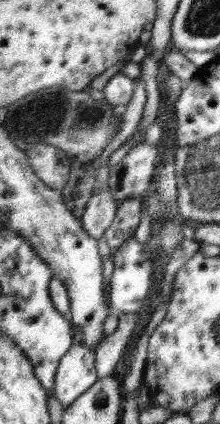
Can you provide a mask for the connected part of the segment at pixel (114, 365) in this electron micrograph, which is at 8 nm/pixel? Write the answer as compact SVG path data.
M123 312L118 316L116 331L107 335L105 341L102 341L101 345L94 351L97 373L100 374L101 379L118 373L127 344L129 344L131 334L133 334L133 328L137 324L136 313Z

